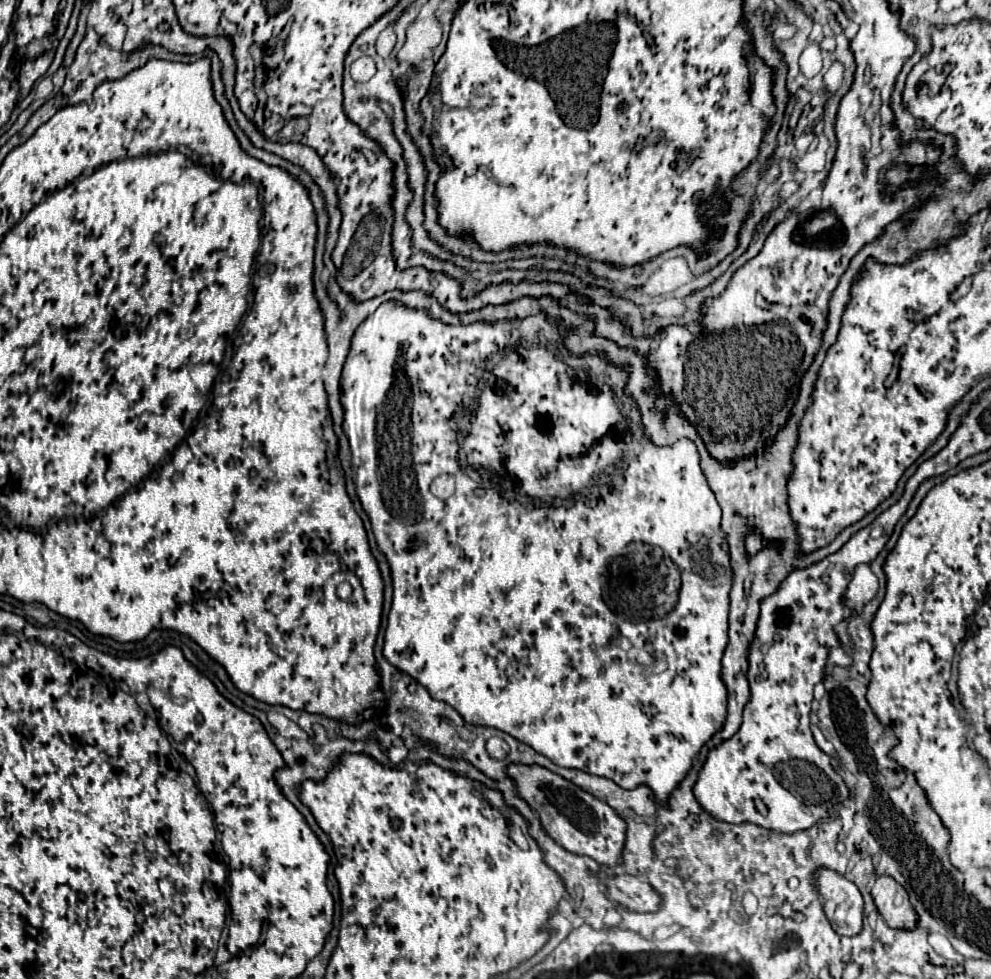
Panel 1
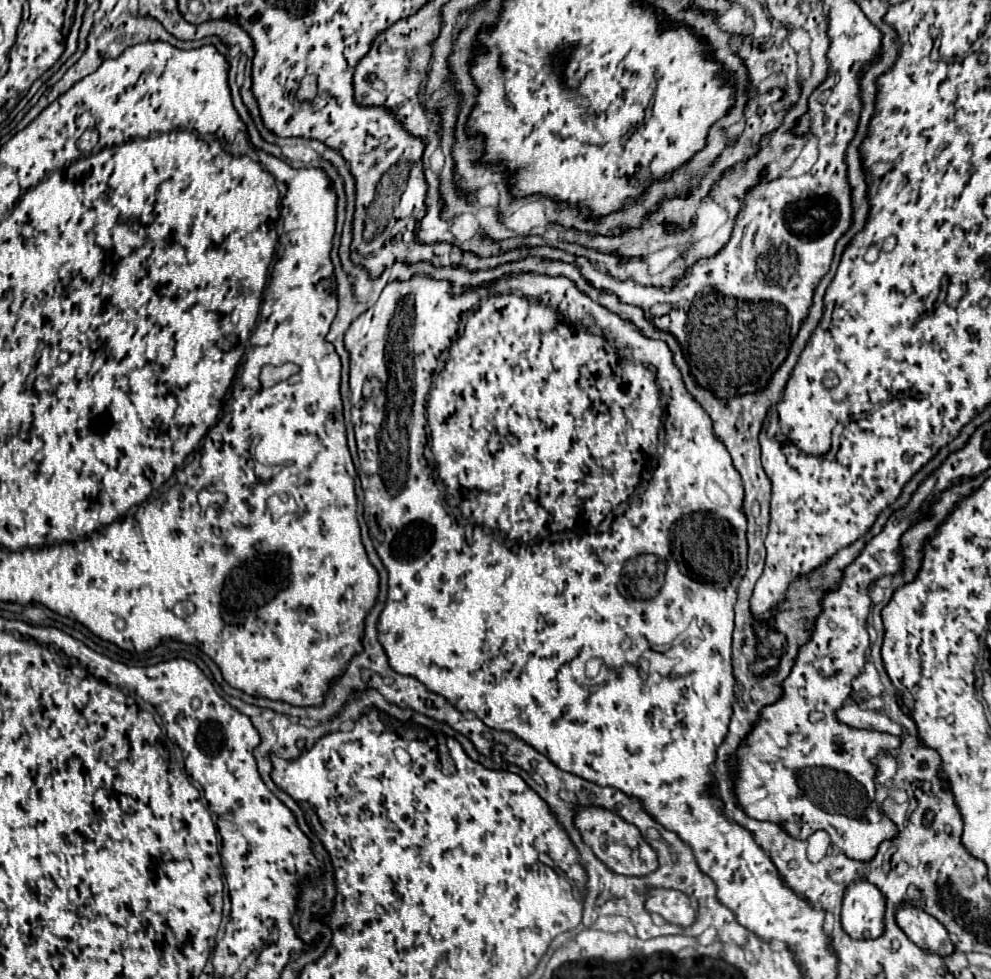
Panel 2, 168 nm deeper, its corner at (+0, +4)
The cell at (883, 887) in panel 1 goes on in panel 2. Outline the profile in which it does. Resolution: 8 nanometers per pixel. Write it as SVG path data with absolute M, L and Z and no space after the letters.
M905 902L905 906L897 906L895 920L897 926L907 934L907 938L919 948L935 952L939 956L947 956L953 952L953 944L945 926L941 926L933 916L925 914L921 908Z

